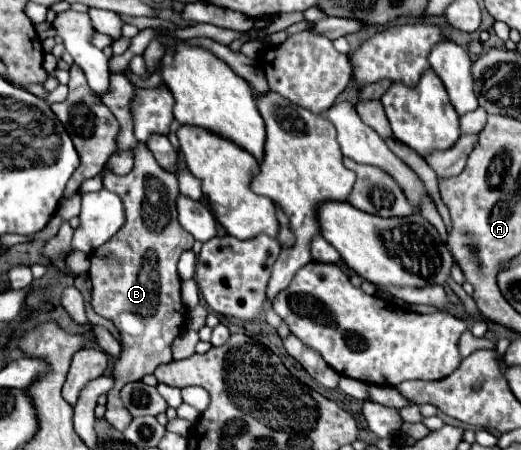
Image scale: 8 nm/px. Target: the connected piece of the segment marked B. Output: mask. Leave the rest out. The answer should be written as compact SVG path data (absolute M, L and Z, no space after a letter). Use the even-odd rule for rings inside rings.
M114 73L108 85L108 95L104 95L102 103L118 119L118 151L132 151L134 167L128 175L116 175L108 167L102 171L104 187L116 193L124 203L126 221L120 231L104 243L104 247L98 247L98 251L92 253L88 271L92 281L92 309L104 319L110 319L122 335L122 355L112 371L112 375L116 375L116 385L108 393L106 405L106 421L120 431L124 431L132 419L118 397L124 383L140 381L144 375L154 373L158 365L172 361L170 345L186 325L186 307L180 301L180 277L176 273L176 263L180 253L194 245L192 235L180 227L176 217L176 177L158 167L146 143L134 141L132 117L128 111L132 95L134 87L128 77L124 73Z

